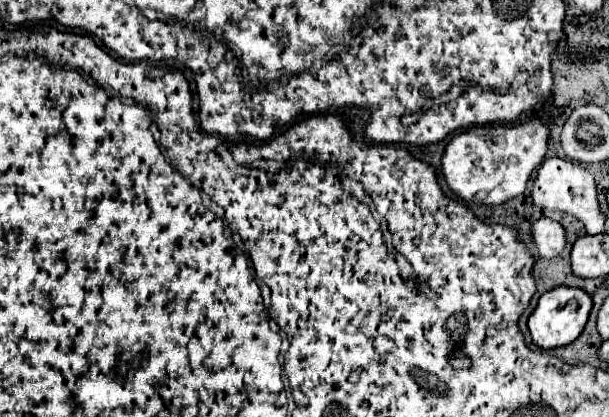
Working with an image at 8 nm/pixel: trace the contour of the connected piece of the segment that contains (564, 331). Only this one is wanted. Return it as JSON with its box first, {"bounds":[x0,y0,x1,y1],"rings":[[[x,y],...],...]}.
{"bounds":[528,285,592,349],"rings":[[[560,285],[560,287],[554,287],[554,289],[546,291],[540,297],[534,313],[528,319],[528,327],[530,327],[534,343],[538,347],[542,347],[542,349],[562,347],[562,345],[572,343],[582,333],[582,329],[584,329],[584,325],[588,321],[590,309],[592,309],[592,297],[582,289]]]}

